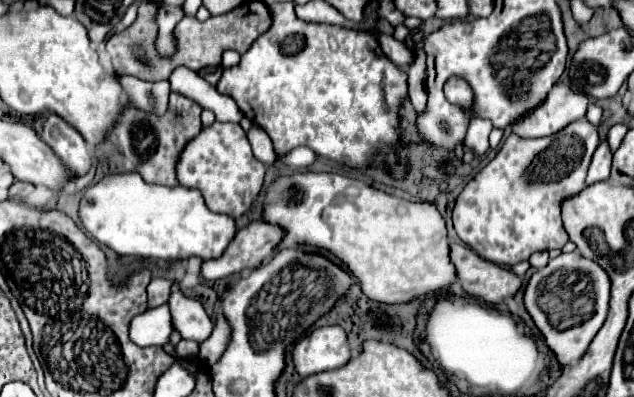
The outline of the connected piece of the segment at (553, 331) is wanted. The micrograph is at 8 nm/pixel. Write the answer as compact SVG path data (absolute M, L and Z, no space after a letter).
M577 249L550 260L548 266L536 270L524 286L524 308L532 312L536 328L544 334L548 348L562 368L576 364L588 350L606 320L608 300L610 280L606 272L596 262L582 258Z

